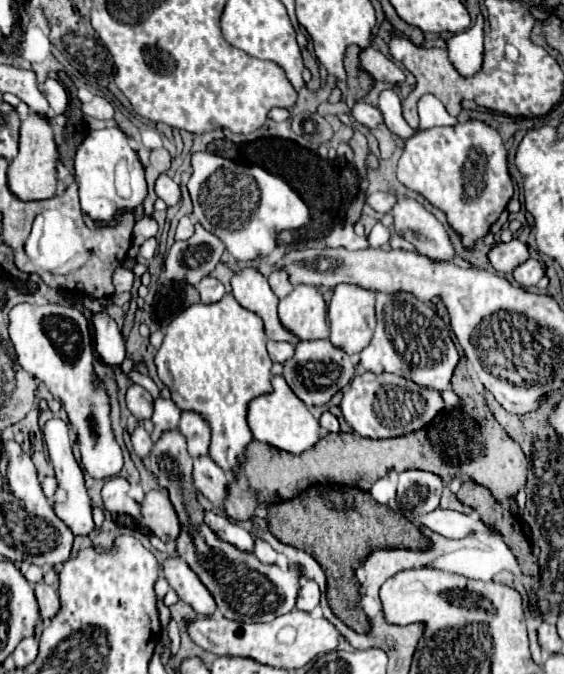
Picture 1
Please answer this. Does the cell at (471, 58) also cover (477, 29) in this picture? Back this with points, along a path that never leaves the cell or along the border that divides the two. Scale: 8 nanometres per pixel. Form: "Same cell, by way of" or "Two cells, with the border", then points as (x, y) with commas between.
Same cell, by way of (477, 41)

